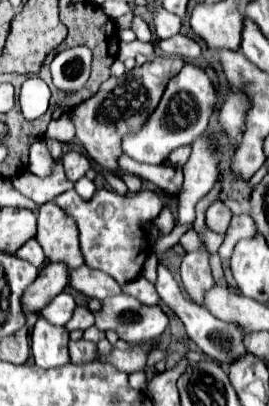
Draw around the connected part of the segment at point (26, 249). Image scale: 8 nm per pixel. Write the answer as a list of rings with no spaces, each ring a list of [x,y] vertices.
[[[30,239],[28,243],[24,243],[18,251],[16,251],[16,257],[32,263],[34,267],[42,267],[44,265],[44,253],[42,253],[42,247],[36,243],[36,239]]]

